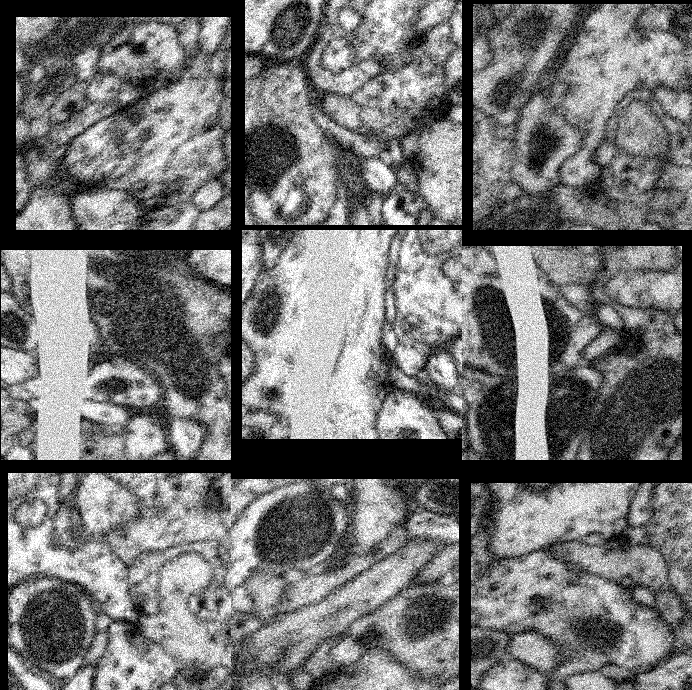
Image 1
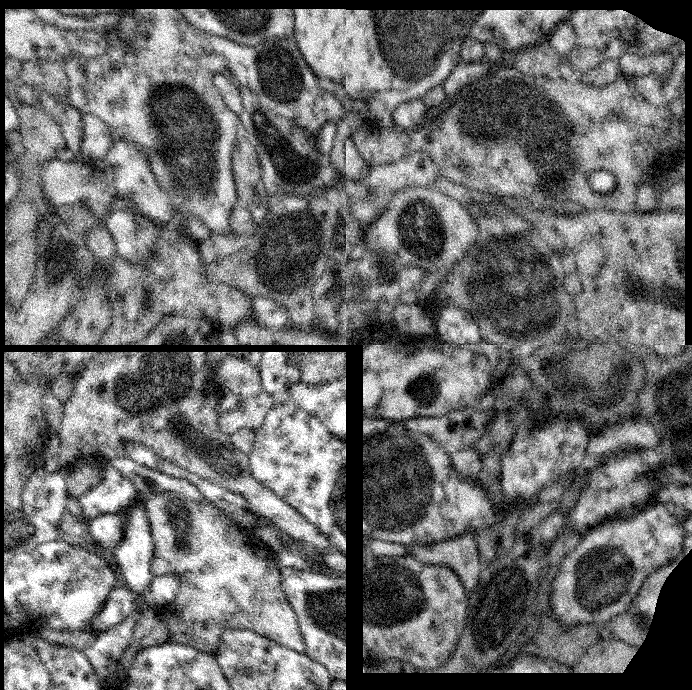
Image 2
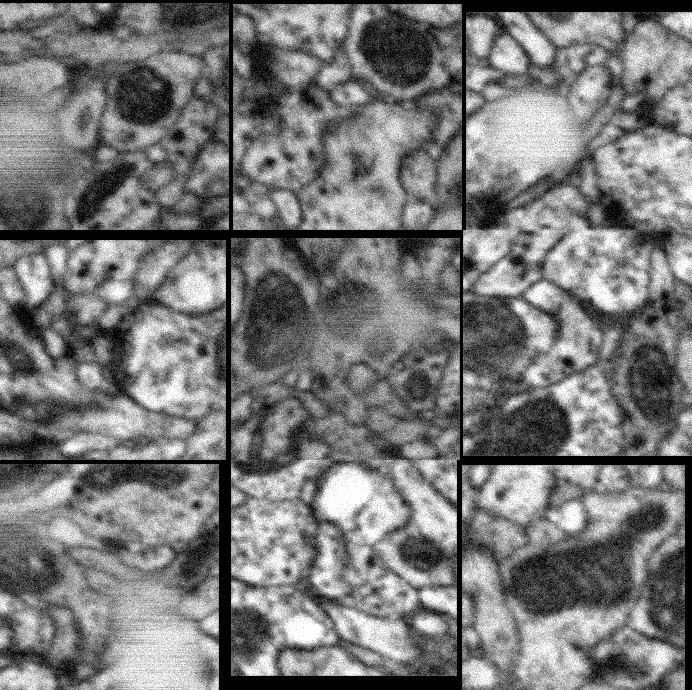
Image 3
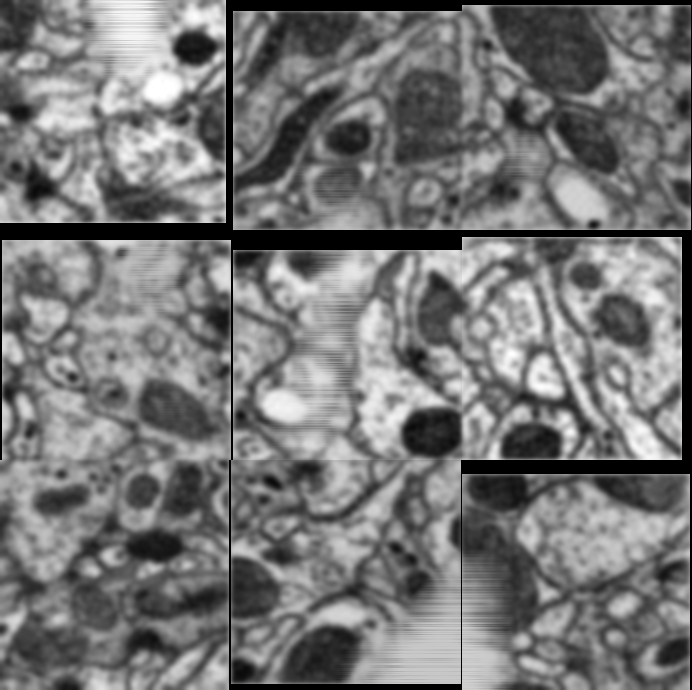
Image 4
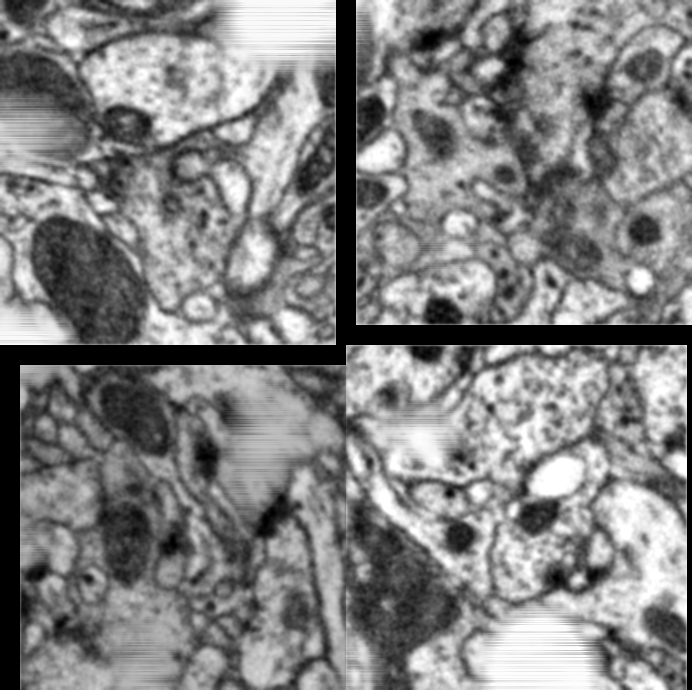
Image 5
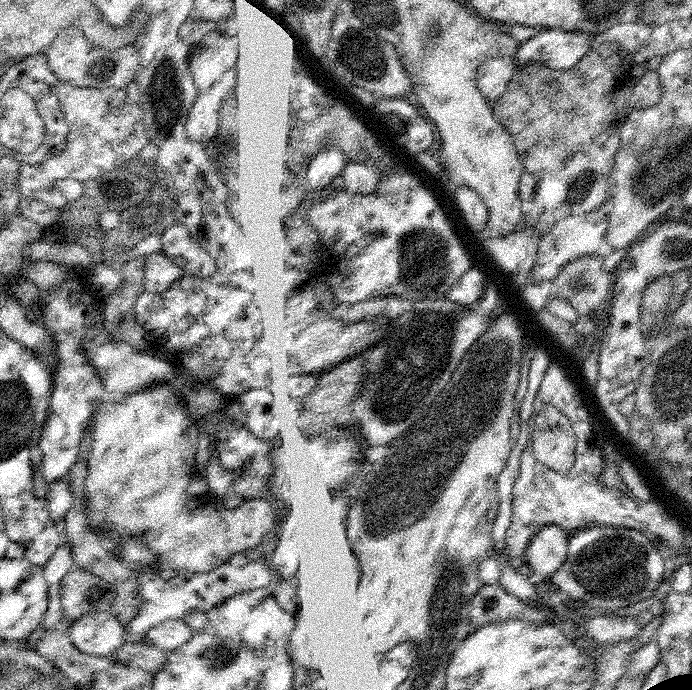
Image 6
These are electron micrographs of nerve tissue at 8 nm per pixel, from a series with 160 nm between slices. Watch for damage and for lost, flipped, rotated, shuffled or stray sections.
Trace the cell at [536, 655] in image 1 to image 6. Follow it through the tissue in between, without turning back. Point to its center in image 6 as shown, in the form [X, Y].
[168, 593]

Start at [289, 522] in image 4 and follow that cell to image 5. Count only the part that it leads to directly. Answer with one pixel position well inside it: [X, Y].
[549, 280]

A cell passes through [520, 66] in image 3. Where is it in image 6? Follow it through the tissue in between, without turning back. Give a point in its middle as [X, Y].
[544, 554]

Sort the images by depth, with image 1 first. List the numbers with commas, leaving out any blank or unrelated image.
1, 6, 5, 4, 2, 3

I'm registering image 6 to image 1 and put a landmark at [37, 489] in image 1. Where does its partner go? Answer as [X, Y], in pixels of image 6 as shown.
[576, 452]

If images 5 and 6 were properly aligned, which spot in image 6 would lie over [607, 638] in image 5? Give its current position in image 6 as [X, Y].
[194, 575]

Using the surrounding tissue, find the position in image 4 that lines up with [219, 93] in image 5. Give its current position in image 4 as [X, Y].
[636, 538]

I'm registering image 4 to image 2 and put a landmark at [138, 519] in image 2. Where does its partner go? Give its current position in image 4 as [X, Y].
[552, 322]

